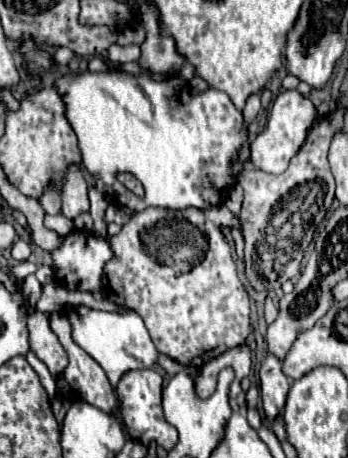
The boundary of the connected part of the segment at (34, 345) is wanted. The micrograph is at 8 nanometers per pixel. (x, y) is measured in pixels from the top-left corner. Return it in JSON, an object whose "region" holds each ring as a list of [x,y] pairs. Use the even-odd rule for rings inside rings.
{"region":[[[29,309],[27,329],[31,351],[47,365],[53,377],[63,373],[63,369],[67,367],[67,353],[61,347],[57,335],[51,331],[49,317],[37,309]]]}

